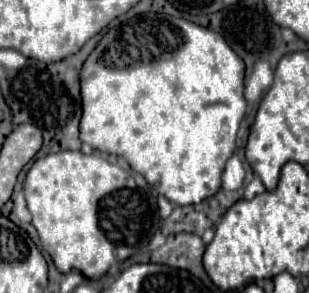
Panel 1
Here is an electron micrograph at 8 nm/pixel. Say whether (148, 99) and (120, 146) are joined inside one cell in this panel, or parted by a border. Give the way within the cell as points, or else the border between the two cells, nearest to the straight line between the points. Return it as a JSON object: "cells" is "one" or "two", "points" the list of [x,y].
{"cells":"one","points":[[144,136]]}

